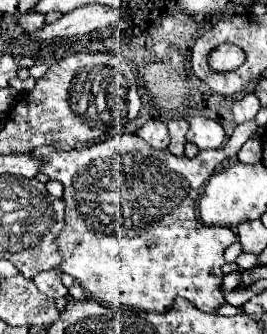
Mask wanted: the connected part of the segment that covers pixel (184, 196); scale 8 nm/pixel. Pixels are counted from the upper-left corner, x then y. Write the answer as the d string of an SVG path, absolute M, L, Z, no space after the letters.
M114 135L80 151L54 151L42 147L32 155L44 161L42 173L64 185L66 225L58 233L56 245L62 257L58 269L74 277L88 293L86 299L106 307L130 307L148 313L166 313L176 297L184 297L204 313L212 313L224 301L220 291L224 251L236 243L236 235L226 227L206 227L198 219L198 199L216 169L228 159L224 151L200 151L194 159L176 157L170 151L150 147L138 135Z

